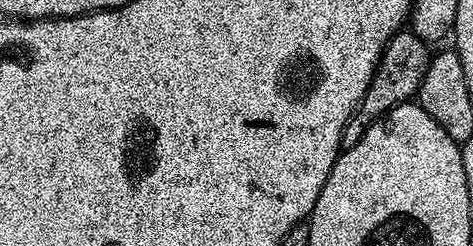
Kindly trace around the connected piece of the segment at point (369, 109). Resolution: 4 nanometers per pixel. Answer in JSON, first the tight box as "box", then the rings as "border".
{"box":[341,29,432,148],"border":[[[401,29],[391,38],[379,59],[373,81],[359,105],[357,117],[352,117],[341,133],[341,144],[344,148],[357,145],[366,124],[381,118],[386,111],[392,111],[397,105],[412,102],[418,96],[419,86],[429,69],[432,54],[432,48],[427,40],[417,37],[410,29]]]}

